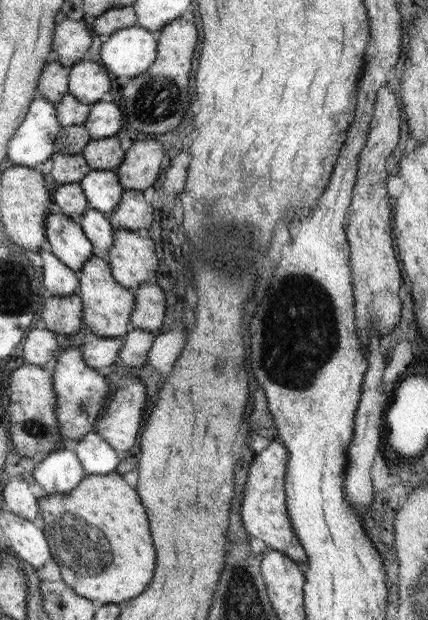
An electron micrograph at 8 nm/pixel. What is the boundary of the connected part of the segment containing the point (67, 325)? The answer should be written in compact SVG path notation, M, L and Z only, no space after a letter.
M72 294L64 297L52 295L45 299L42 320L46 323L46 329L56 334L68 334L69 336L85 329L83 302L80 295Z

